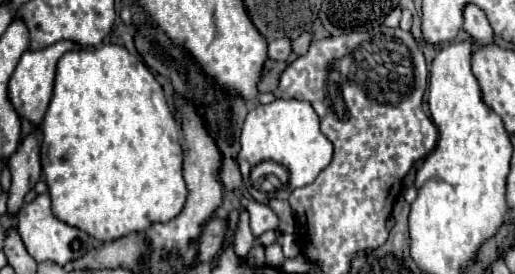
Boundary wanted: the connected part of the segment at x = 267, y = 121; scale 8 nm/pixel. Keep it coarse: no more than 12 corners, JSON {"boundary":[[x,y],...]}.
{"boundary":[[307,101],[247,113],[237,157],[245,185],[267,159],[311,185],[333,143]]}

